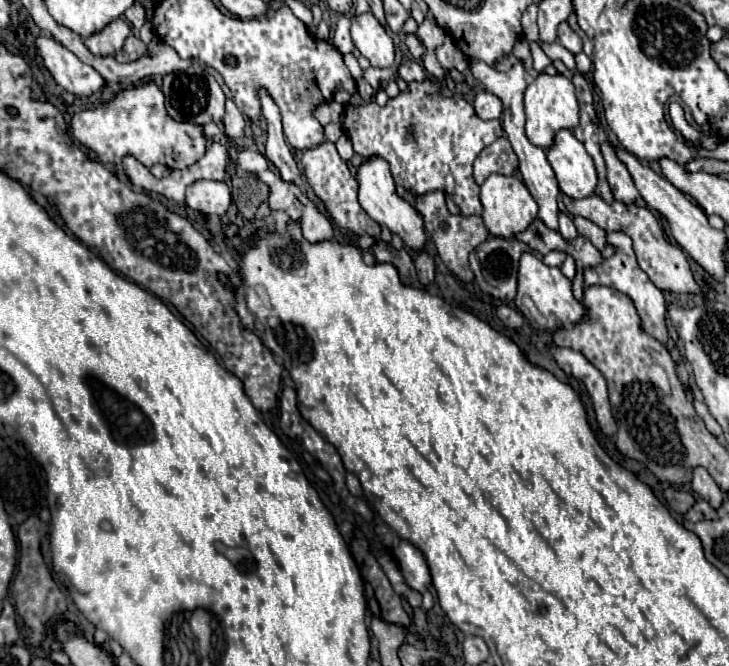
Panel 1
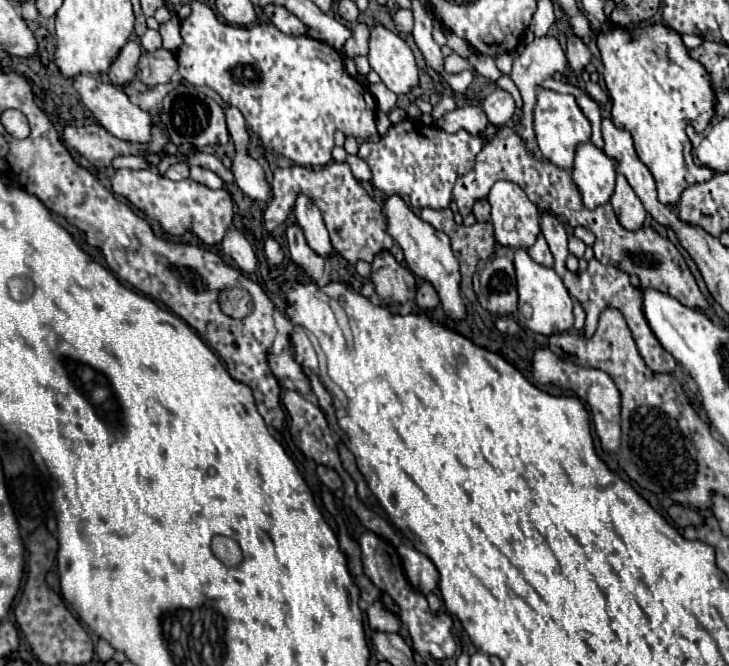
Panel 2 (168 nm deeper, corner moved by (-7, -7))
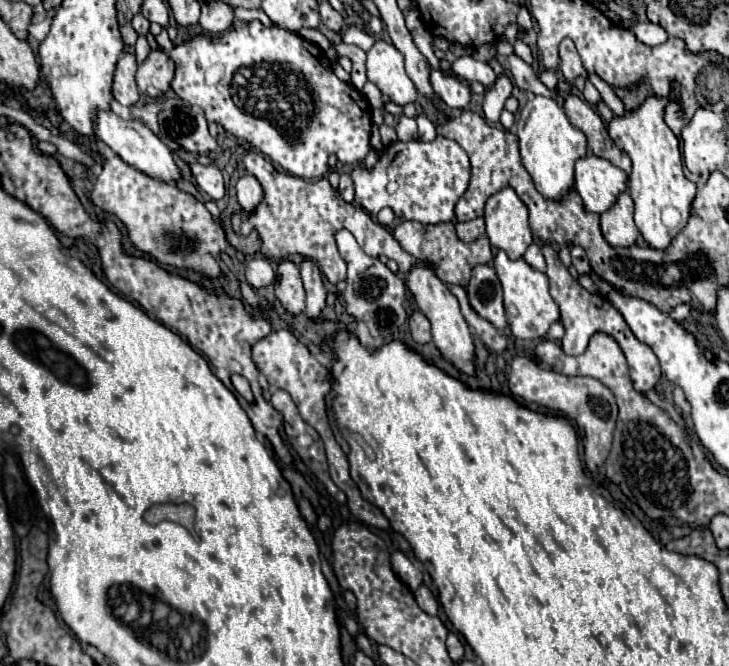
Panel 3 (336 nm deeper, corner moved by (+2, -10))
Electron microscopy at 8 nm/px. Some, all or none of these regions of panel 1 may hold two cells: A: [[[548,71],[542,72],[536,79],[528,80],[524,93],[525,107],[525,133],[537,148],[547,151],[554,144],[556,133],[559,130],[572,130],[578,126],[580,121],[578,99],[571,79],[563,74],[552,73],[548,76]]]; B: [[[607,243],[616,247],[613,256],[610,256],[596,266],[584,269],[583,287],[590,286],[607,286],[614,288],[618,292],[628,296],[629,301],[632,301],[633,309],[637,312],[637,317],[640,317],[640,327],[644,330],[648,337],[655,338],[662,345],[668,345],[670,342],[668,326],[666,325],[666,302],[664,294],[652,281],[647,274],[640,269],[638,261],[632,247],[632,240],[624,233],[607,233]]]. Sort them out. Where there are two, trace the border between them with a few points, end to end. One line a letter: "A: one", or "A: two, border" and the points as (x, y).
A: one
B: one

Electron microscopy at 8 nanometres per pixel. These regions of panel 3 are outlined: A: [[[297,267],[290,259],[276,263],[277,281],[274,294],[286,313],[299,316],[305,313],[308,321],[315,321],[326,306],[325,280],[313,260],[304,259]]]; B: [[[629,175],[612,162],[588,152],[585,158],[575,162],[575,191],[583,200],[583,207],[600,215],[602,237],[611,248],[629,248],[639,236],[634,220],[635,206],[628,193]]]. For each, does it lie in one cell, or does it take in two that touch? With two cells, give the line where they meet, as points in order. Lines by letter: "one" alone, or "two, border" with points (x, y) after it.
A: two, border (299, 267), (305, 294), (305, 312)
B: two, border (626, 191), (613, 203), (600, 215)

